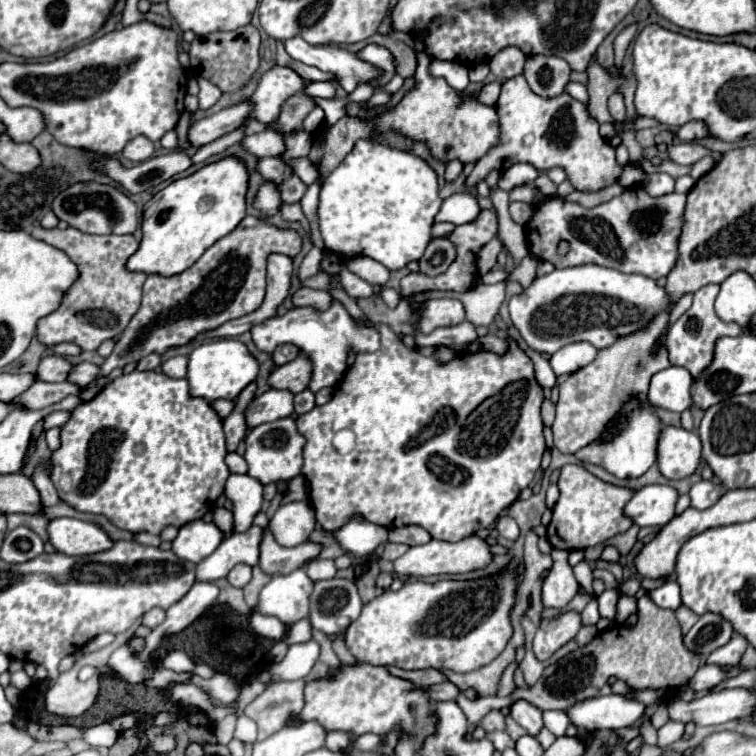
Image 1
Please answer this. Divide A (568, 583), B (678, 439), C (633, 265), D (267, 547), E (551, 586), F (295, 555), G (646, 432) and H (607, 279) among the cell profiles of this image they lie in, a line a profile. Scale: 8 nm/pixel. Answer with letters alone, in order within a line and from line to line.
A E
B
C
D F
G
H

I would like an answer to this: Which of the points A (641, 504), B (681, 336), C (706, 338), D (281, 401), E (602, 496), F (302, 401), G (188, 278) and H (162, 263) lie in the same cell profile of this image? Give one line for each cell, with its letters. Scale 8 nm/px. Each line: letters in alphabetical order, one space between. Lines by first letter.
A
B C
D
E
F
G
H

